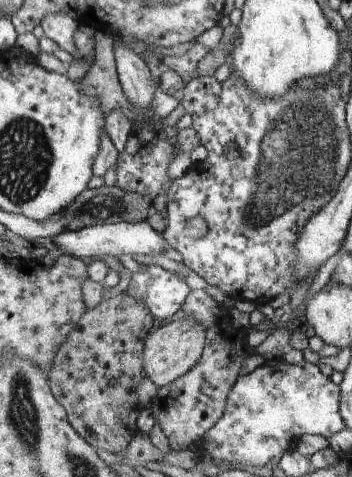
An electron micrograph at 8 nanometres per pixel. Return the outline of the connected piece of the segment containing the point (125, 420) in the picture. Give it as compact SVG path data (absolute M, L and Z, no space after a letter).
M123 292L114 298L102 300L95 308L89 308L75 329L67 334L67 341L59 346L57 361L53 362L48 375L51 389L55 398L66 407L71 425L95 449L109 453L127 450L131 439L140 432L138 420L143 406L137 390L146 377L143 350L146 350L146 340L155 331L155 321L151 310L143 302Z

